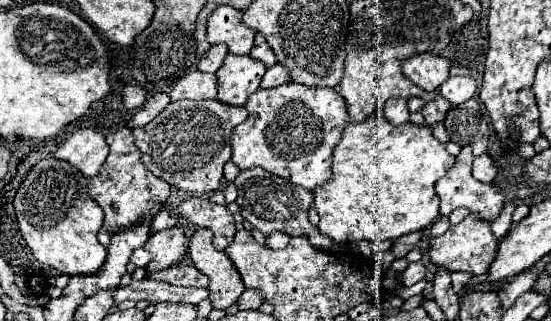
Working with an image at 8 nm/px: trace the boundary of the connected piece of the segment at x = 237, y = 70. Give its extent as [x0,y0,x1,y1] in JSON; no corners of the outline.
[217,54,267,106]

